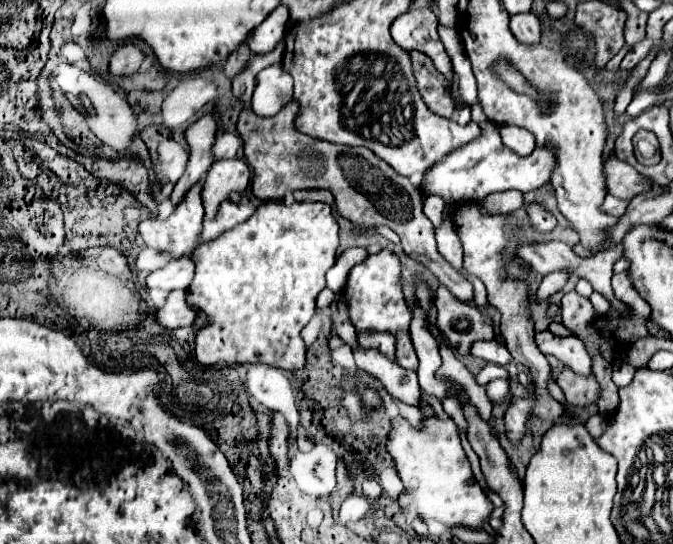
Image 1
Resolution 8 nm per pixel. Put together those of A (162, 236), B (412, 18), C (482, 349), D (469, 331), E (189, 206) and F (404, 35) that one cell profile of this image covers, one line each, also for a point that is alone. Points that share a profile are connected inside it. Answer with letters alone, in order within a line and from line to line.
A E
B F
C
D

